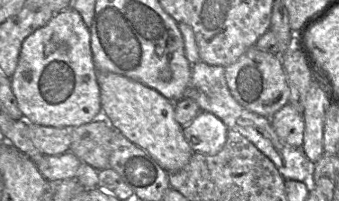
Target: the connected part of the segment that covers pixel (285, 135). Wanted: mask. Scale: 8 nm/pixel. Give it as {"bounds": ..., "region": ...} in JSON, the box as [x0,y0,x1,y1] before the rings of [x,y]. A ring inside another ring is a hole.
{"bounds":[271,103,305,148],"region":[[[288,103],[271,117],[271,123],[282,141],[295,148],[302,147],[305,125],[300,110]]]}

